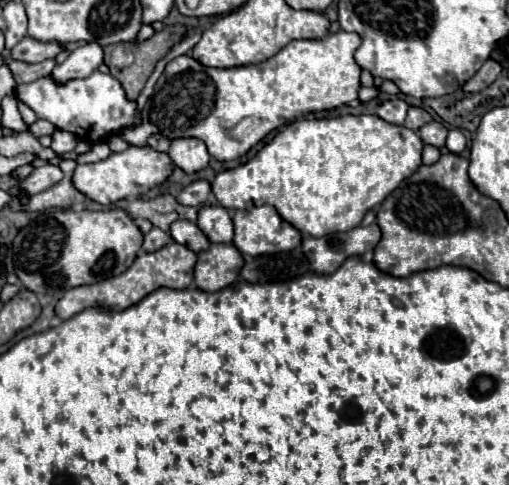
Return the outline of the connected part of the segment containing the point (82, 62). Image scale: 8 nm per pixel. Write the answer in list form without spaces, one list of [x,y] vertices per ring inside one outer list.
[[[92,42],[92,44],[80,46],[76,50],[72,50],[70,56],[52,70],[50,78],[60,86],[64,86],[66,82],[76,80],[76,78],[86,78],[102,64],[102,58],[104,58],[104,52],[98,44]]]

